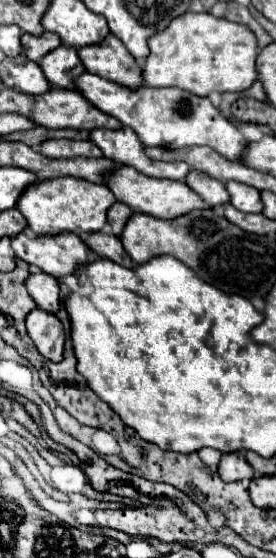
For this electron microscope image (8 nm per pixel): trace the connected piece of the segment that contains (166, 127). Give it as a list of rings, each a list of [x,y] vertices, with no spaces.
[[[90,72],[78,78],[78,92],[86,96],[98,110],[118,118],[122,126],[130,126],[146,146],[178,150],[186,146],[210,146],[230,160],[240,160],[248,148],[248,140],[240,130],[228,122],[218,108],[212,106],[208,98],[194,96],[178,88],[150,88],[128,90],[116,82],[104,80]]]

